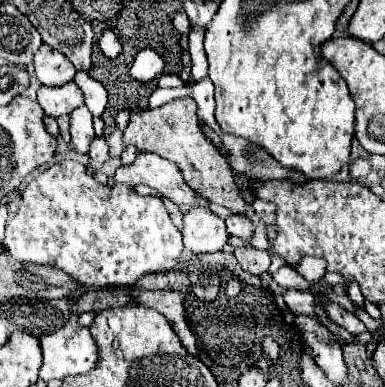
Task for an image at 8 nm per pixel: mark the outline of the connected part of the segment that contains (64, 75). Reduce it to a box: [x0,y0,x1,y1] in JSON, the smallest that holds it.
[33,44,75,86]

